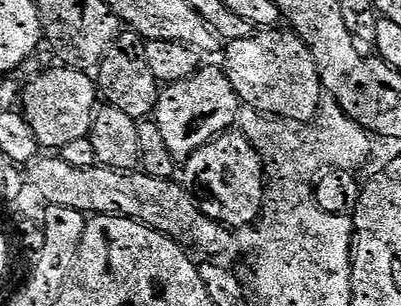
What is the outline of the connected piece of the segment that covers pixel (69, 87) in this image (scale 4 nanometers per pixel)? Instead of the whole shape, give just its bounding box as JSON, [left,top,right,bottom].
[20,65,100,149]

